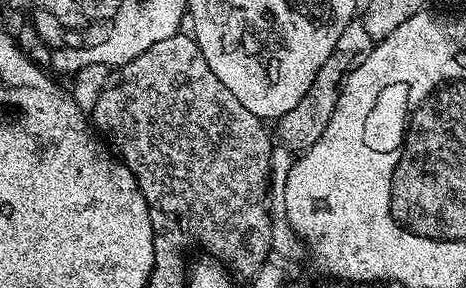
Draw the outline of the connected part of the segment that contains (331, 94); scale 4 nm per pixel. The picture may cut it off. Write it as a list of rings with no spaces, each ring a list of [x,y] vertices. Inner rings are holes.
[[[361,20],[349,23],[345,32],[341,32],[341,37],[337,39],[336,46],[333,47],[329,60],[321,64],[321,72],[317,72],[317,80],[309,84],[309,92],[301,96],[297,103],[285,116],[281,116],[274,123],[273,130],[277,135],[278,141],[282,145],[295,152],[308,150],[317,140],[321,140],[321,132],[329,125],[329,119],[333,116],[333,108],[337,108],[339,94],[343,91],[343,82],[356,70],[365,64],[365,59],[369,57],[369,52],[373,52],[376,39],[371,38]],[[279,133],[279,134],[278,134]]]

